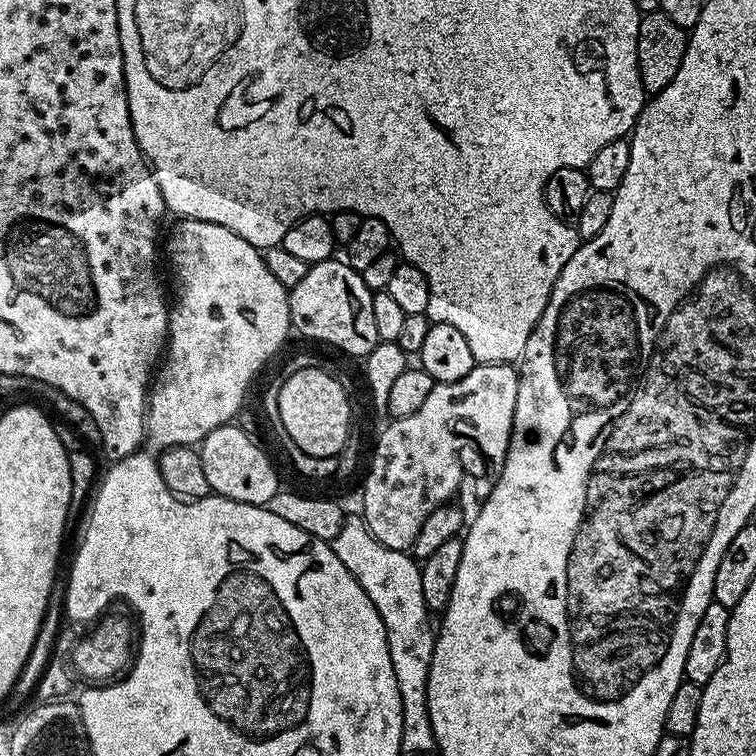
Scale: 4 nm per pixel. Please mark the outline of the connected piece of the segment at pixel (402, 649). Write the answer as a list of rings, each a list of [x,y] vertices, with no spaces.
[[[360,514],[345,515],[342,530],[338,530],[338,538],[334,538],[330,543],[334,554],[338,554],[338,559],[342,561],[342,566],[346,566],[346,570],[350,570],[350,574],[354,574],[358,586],[362,586],[362,590],[366,590],[370,602],[374,602],[374,610],[378,610],[378,614],[382,618],[382,626],[386,626],[386,642],[390,646],[390,662],[394,666],[394,678],[398,678],[398,690],[404,711],[400,751],[404,754],[416,751],[431,753],[435,749],[436,739],[428,717],[428,675],[430,674],[430,662],[434,658],[436,632],[428,603],[422,594],[420,564],[407,551],[394,550],[390,546],[378,542],[378,538],[374,538],[374,534],[368,528],[368,523]]]

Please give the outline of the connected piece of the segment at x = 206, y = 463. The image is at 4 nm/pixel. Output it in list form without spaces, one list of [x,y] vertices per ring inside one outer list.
[[[235,423],[223,424],[201,440],[198,451],[202,458],[202,471],[210,481],[213,493],[234,502],[267,506],[270,498],[278,491],[276,468],[268,456]]]

